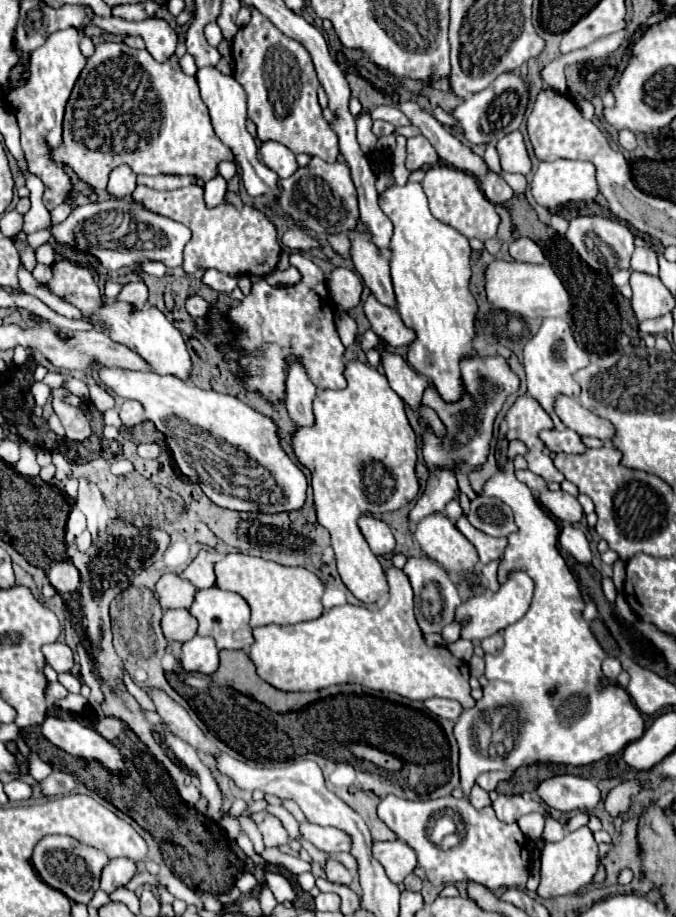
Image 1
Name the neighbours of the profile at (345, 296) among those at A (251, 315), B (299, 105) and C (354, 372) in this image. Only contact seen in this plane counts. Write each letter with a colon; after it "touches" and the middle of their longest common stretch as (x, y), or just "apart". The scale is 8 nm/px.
A: touches (329, 294)
B: apart
C: apart

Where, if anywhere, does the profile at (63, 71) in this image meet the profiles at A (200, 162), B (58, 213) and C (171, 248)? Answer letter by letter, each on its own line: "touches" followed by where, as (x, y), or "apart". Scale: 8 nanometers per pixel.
A: touches (63, 118)
B: touches (60, 204)
C: touches (43, 191)

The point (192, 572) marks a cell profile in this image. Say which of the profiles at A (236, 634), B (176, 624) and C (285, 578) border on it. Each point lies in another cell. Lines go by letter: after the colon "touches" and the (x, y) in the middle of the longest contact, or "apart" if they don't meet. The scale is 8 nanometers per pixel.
A: touches (205, 588)
B: apart
C: touches (214, 573)

